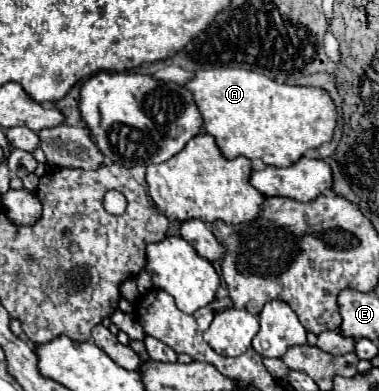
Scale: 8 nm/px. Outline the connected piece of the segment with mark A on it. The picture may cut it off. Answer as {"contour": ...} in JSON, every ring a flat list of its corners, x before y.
{"contour":[[212,68,212,70,198,70,194,78,186,84,188,90,194,92,194,100,204,116,204,128,212,134,226,158,246,156,250,160,260,158,264,164,270,166,292,166,298,162,306,150,318,148,334,138,338,110,334,100,330,98,328,90,314,88,314,86,290,86,278,84,276,80,242,68]]}

